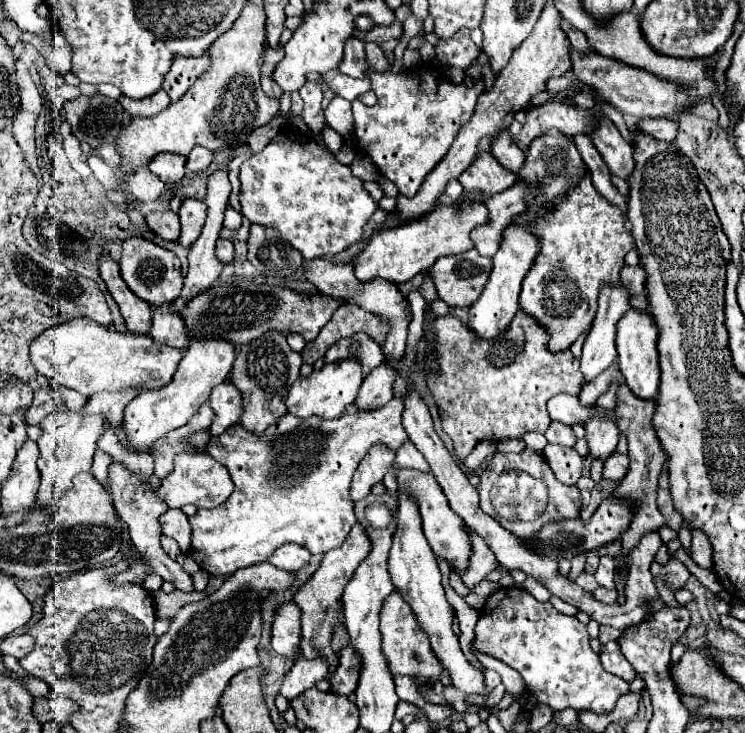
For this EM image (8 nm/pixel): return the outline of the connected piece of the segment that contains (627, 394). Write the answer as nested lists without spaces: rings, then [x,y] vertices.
[[[620,384],[618,386],[618,402],[616,402],[616,408],[612,410],[614,412],[614,422],[616,426],[620,428],[622,434],[626,434],[626,440],[628,440],[628,458],[630,458],[630,468],[626,472],[626,476],[620,480],[620,484],[616,486],[614,490],[614,496],[620,496],[620,498],[632,498],[636,500],[636,512],[634,512],[634,524],[622,534],[622,556],[616,558],[616,568],[618,570],[624,570],[626,572],[626,554],[632,546],[638,544],[638,540],[646,534],[646,532],[652,532],[652,530],[658,530],[660,526],[666,524],[664,516],[658,512],[656,508],[656,486],[658,486],[658,474],[662,472],[664,468],[664,462],[666,462],[666,454],[662,452],[662,444],[658,442],[658,436],[654,434],[654,426],[652,426],[652,414],[656,410],[656,402],[654,400],[642,400],[638,396],[632,394],[632,390],[626,386],[626,384]]]

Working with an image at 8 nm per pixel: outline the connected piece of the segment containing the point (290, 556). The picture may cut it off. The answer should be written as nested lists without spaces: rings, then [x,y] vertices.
[[[286,544],[286,546],[280,546],[278,550],[274,550],[274,554],[268,558],[268,562],[280,570],[296,572],[308,564],[310,556],[312,554],[306,548],[302,548],[298,544]]]

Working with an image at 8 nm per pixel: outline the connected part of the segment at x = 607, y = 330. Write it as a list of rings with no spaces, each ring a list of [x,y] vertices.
[[[620,282],[618,284],[608,284],[600,290],[600,296],[598,296],[598,312],[594,316],[594,322],[592,322],[592,328],[590,328],[590,334],[584,342],[584,348],[582,348],[582,358],[580,358],[580,370],[584,374],[584,382],[590,382],[594,380],[600,372],[606,370],[606,366],[610,366],[614,360],[616,360],[616,344],[614,344],[614,338],[616,338],[616,322],[622,318],[622,314],[630,308],[630,298],[632,294],[626,292],[626,286],[622,286]]]

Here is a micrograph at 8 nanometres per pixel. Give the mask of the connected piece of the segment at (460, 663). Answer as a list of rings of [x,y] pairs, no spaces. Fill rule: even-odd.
[[[398,496],[398,514],[396,516],[398,516],[398,530],[394,534],[394,542],[390,548],[390,560],[388,560],[394,588],[404,594],[406,602],[410,602],[410,606],[418,618],[418,624],[430,638],[430,646],[432,646],[434,654],[440,658],[444,668],[450,672],[452,684],[466,694],[486,694],[484,674],[468,664],[468,660],[464,658],[464,654],[460,650],[458,636],[452,632],[454,610],[450,608],[448,600],[444,596],[444,588],[440,584],[440,580],[442,580],[440,570],[438,570],[436,558],[424,538],[424,532],[420,526],[420,514],[418,514],[414,500],[410,500],[408,496]]]

